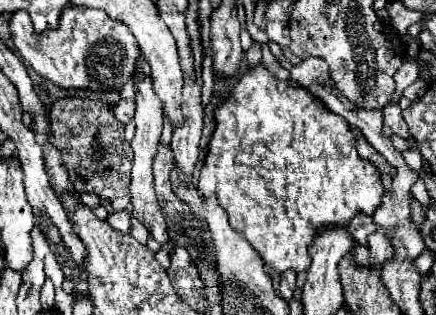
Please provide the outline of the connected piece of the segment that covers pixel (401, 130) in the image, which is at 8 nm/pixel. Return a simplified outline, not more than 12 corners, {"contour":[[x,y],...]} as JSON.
{"contour":[[398,104],[384,106],[384,124],[394,134],[406,138],[410,148],[416,146],[410,140],[408,126],[402,118]]}

